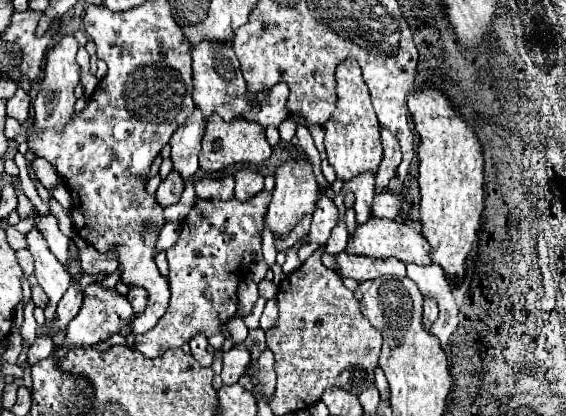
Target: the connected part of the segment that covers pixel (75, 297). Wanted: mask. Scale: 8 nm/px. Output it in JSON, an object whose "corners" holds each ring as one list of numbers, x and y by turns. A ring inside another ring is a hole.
{"corners":[[76,275,70,283,70,289,66,291,66,295,60,299,58,307,56,307,56,317,50,321,50,323,44,323,36,329,36,335,38,337,52,337,52,333,58,333,58,331,64,331,66,325,76,317,76,313,80,311,80,305,82,305,82,291,80,287,74,283,80,275]]}

